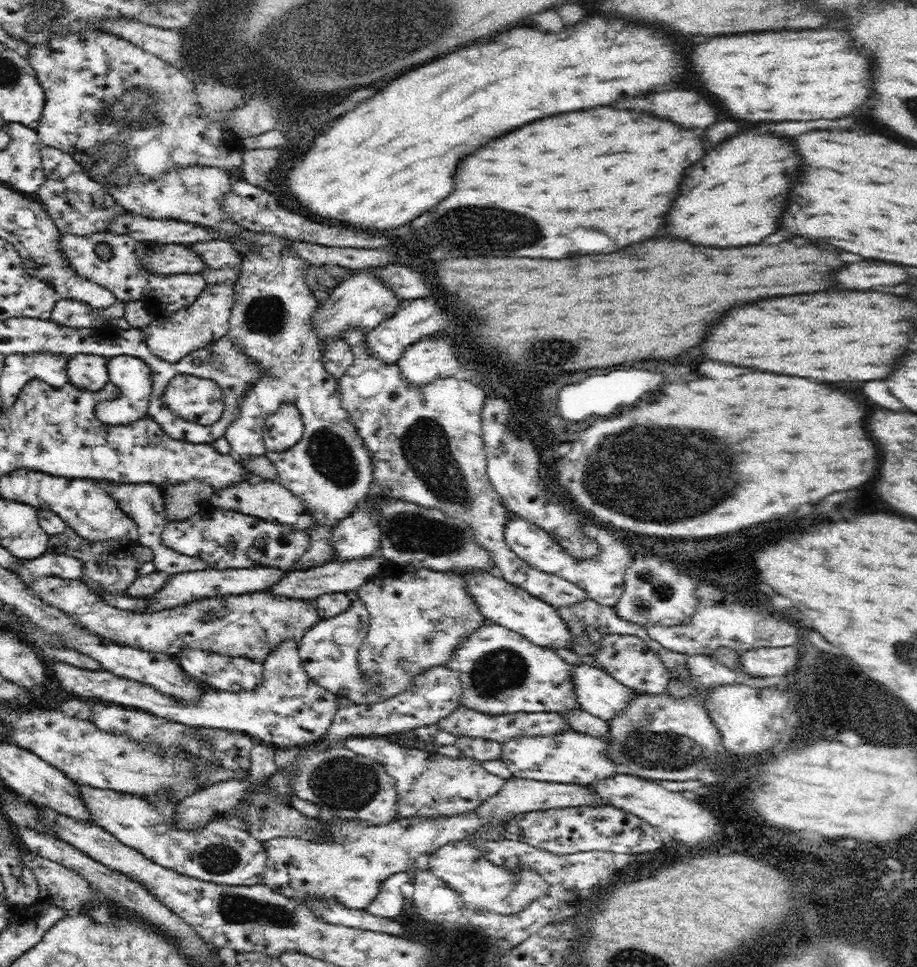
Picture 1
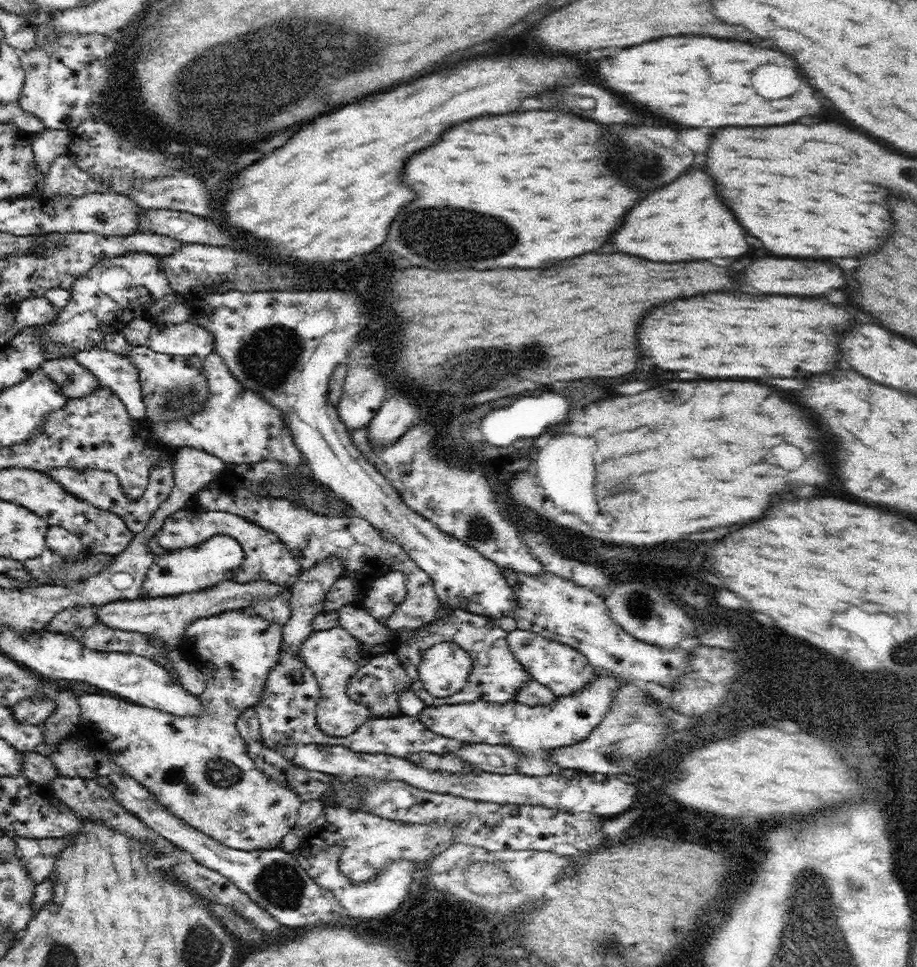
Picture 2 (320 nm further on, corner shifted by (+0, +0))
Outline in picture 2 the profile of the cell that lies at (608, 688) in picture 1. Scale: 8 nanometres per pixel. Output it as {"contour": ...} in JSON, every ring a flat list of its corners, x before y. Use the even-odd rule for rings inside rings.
{"contour":[[520,629,509,632,509,643,518,660,528,666,535,680,547,686,559,698,576,697,597,681,594,667,587,661,586,655,576,649,542,638,532,631]]}

